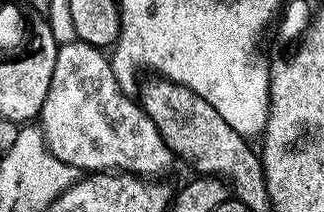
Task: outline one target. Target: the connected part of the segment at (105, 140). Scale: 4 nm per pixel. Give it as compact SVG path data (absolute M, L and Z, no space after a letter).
M80 40L59 45L52 83L40 114L40 128L52 155L75 171L121 171L135 175L162 175L158 173L168 172L176 158L164 143L160 131L156 131L156 123L148 119L141 104L130 96L127 90L120 87L110 65L110 57L103 50Z

